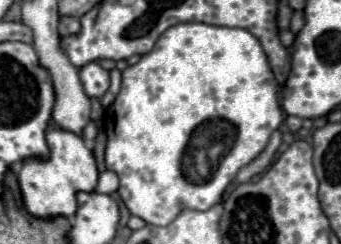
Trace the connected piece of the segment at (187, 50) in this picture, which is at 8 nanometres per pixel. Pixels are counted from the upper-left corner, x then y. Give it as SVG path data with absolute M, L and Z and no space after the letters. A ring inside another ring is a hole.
M185 22L185 24L171 26L167 32L161 34L161 38L157 40L157 44L151 52L143 54L137 64L127 66L123 70L121 92L117 94L115 102L109 106L105 116L107 116L107 120L105 120L105 134L107 134L105 162L107 162L107 170L113 170L119 176L119 196L121 196L123 204L127 206L127 210L133 216L139 216L141 220L145 220L147 224L153 224L153 226L171 224L175 220L175 216L179 214L181 206L187 206L187 208L193 208L193 210L209 210L211 206L219 204L225 188L233 182L235 174L243 166L253 162L265 150L271 134L283 122L283 110L281 110L279 98L277 98L275 76L271 72L267 54L261 48L261 42L251 32L247 32L243 28L211 26L211 24L203 24L203 22ZM199 128L203 128L203 136L193 136Z

